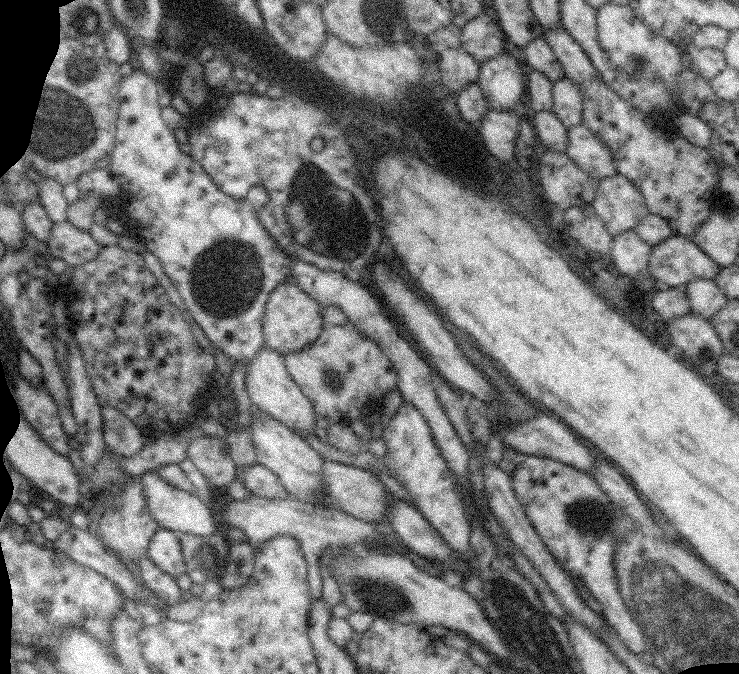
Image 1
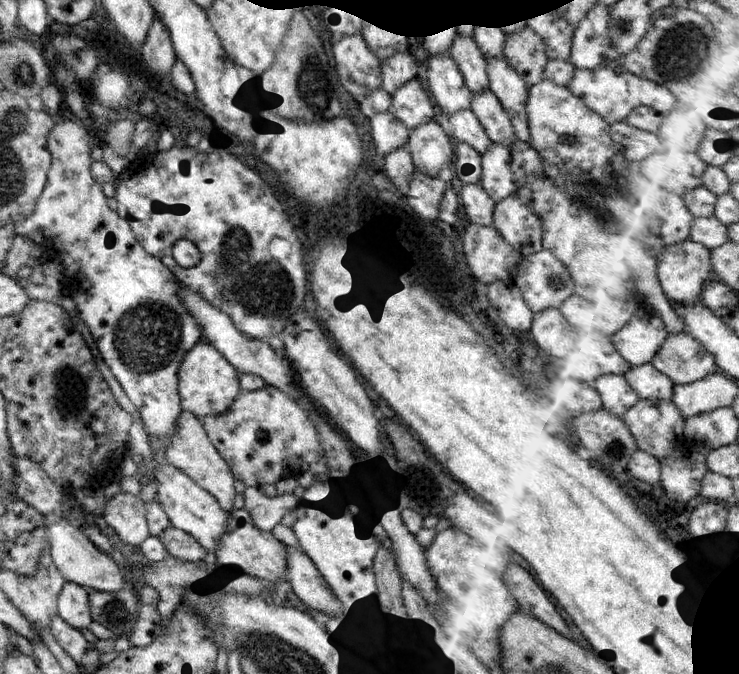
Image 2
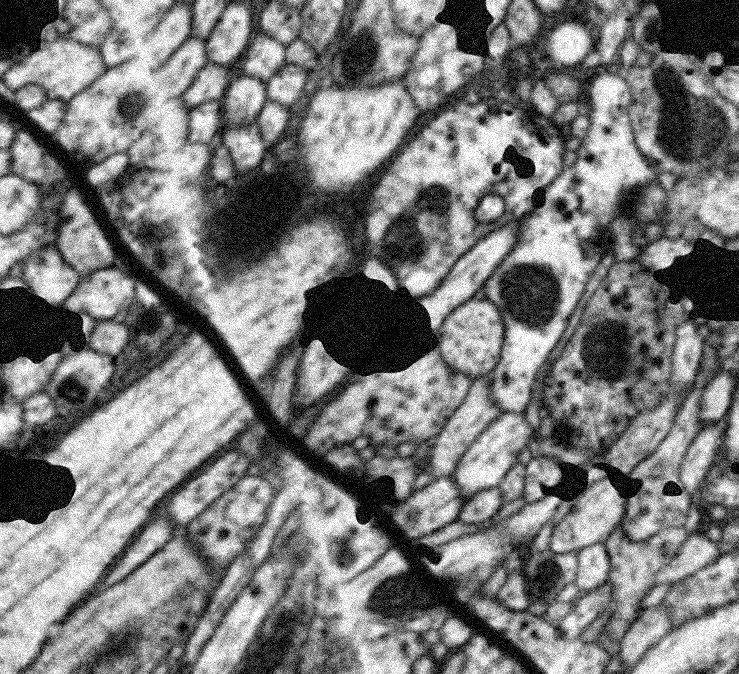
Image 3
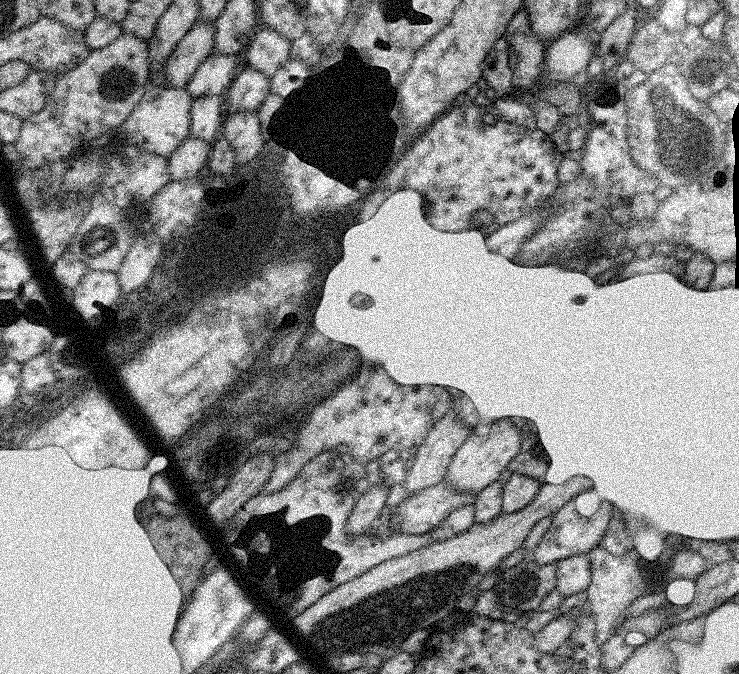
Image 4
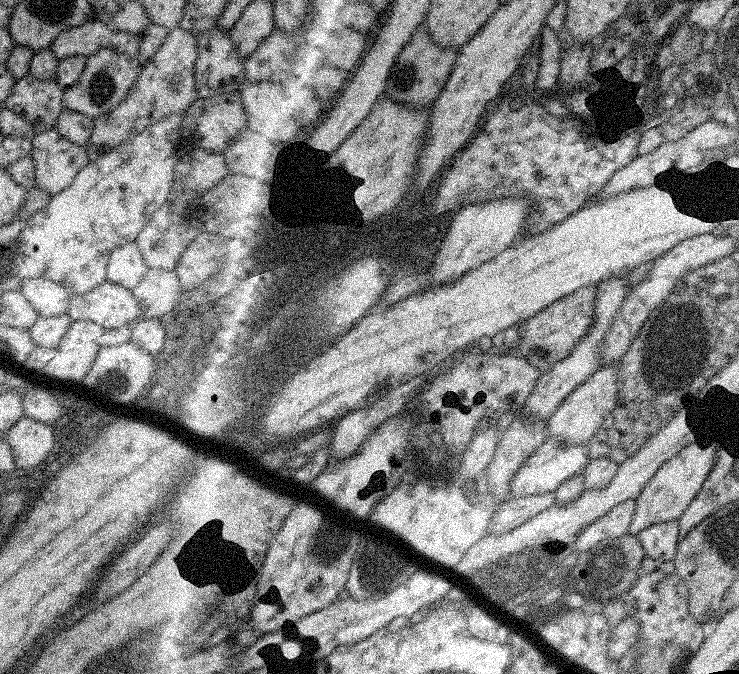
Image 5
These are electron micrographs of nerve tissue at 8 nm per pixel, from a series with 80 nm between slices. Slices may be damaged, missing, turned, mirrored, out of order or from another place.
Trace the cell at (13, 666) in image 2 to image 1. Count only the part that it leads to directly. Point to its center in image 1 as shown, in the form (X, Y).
(124, 646)

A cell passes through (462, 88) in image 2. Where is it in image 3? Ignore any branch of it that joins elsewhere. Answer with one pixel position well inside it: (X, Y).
(229, 38)

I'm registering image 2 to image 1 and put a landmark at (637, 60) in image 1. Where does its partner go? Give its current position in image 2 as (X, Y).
(570, 138)

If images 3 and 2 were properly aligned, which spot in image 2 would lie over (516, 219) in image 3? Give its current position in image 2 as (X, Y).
(159, 263)

